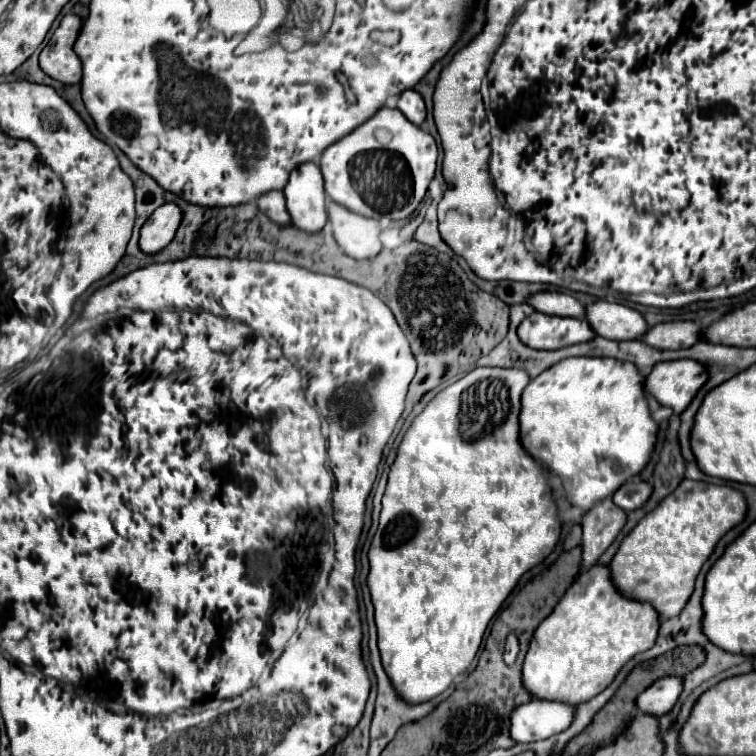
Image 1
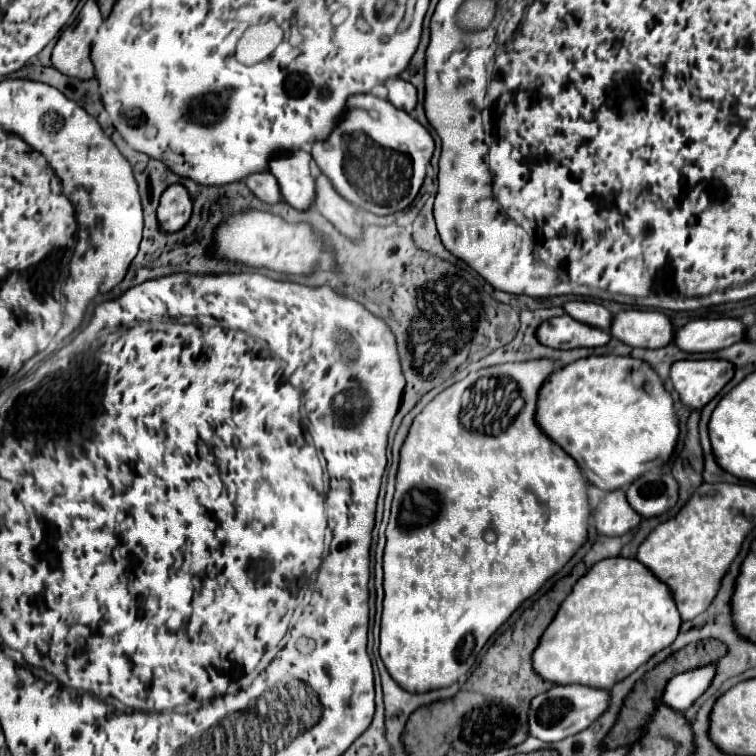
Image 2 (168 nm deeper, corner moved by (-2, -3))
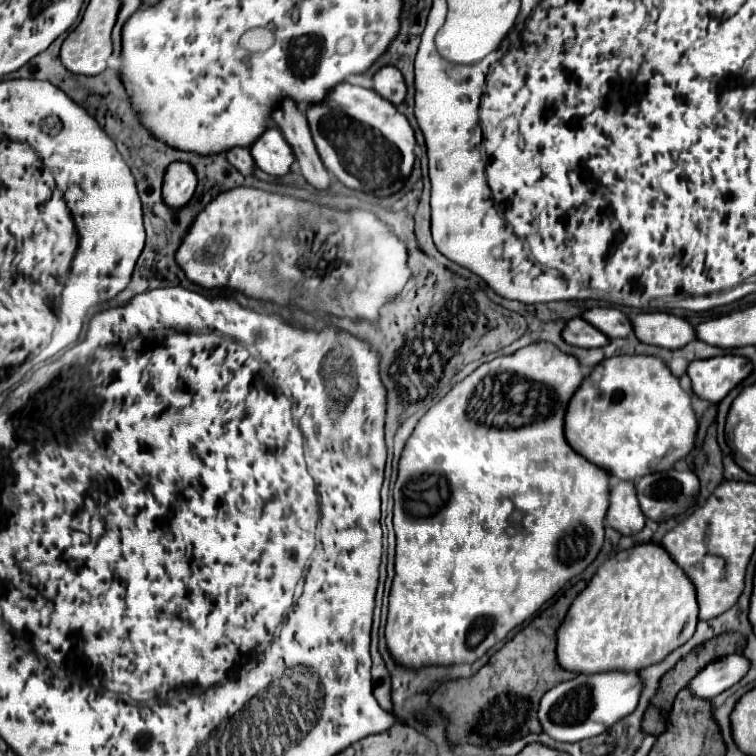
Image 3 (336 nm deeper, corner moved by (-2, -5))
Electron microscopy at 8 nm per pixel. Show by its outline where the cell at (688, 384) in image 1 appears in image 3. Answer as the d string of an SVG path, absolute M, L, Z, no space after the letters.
M737 354L695 360L687 368L693 392L709 402L721 402L751 372L751 362Z

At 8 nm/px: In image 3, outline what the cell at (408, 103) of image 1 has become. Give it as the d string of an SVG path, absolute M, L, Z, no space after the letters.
M383 66L373 74L373 90L379 92L389 102L393 102L395 106L399 106L405 100L407 92L403 74L399 74L395 66Z

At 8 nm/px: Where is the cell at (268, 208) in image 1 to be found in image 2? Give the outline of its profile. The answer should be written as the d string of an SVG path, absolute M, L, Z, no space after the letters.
M253 174L245 180L245 184L265 204L277 204L281 200L279 184L273 174Z

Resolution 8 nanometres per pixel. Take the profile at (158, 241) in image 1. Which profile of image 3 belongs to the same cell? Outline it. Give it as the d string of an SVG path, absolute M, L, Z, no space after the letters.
M171 162L163 180L163 200L171 208L181 208L193 196L197 186L197 176L191 164L187 162Z

